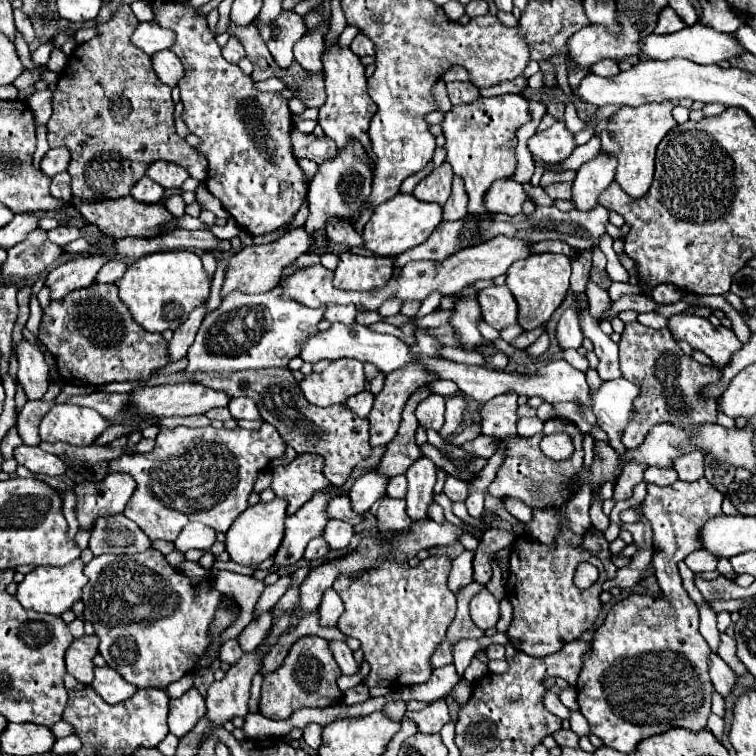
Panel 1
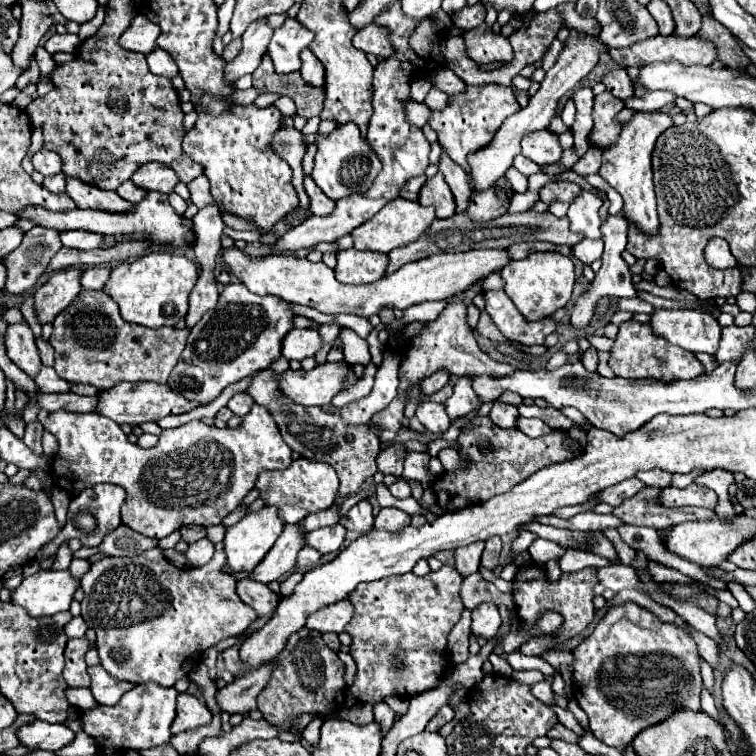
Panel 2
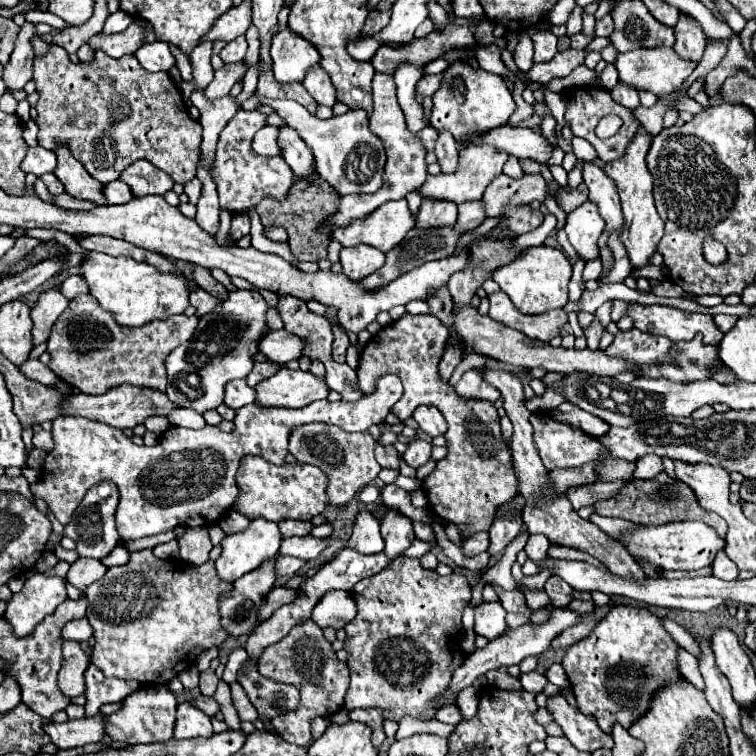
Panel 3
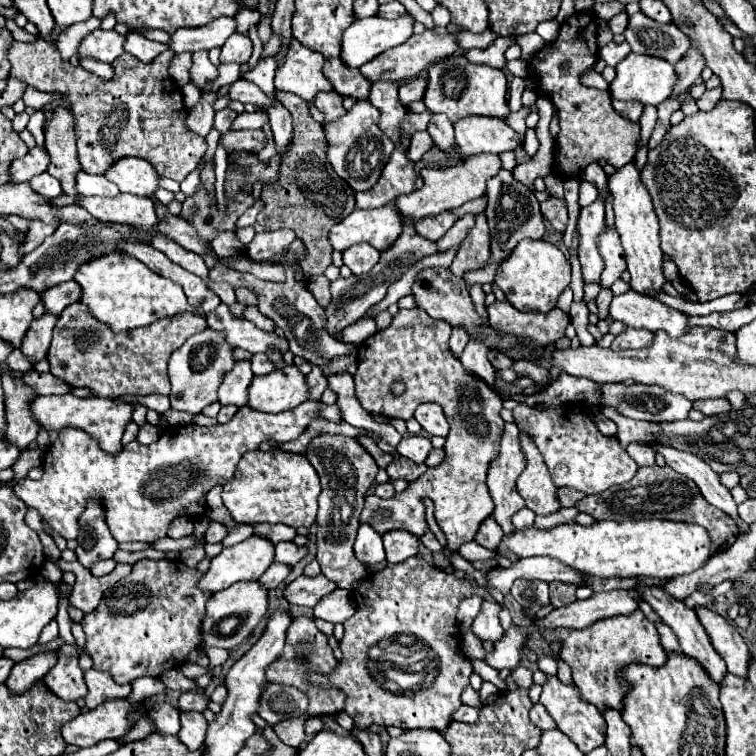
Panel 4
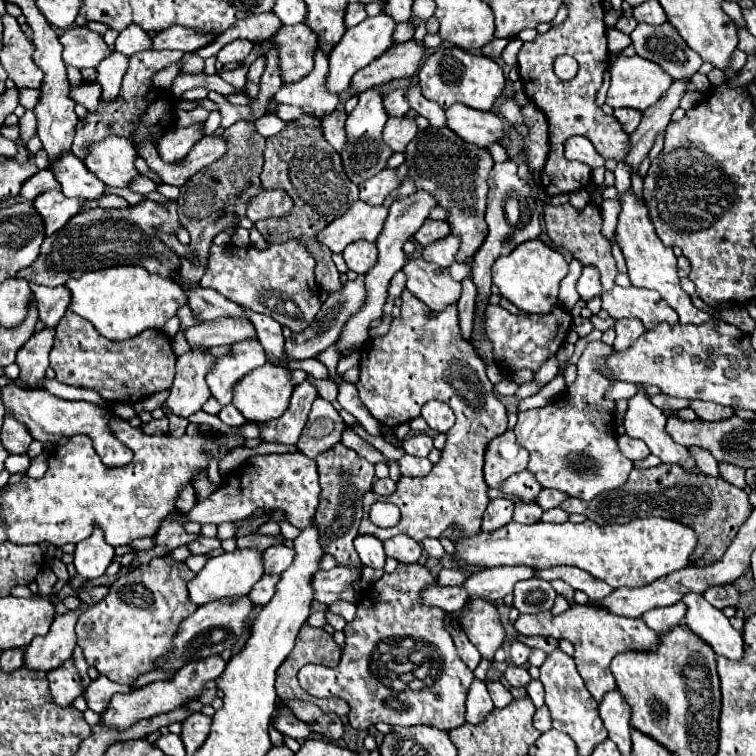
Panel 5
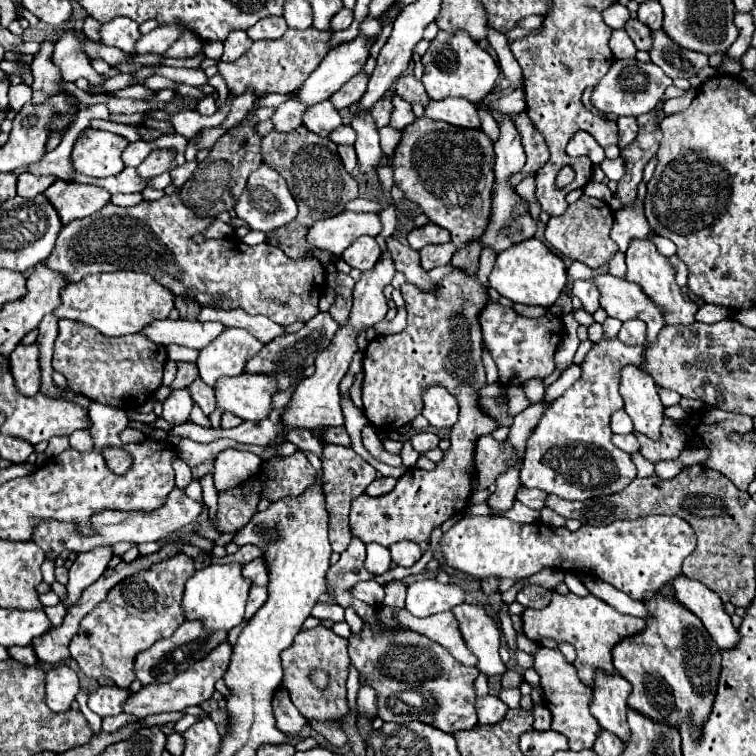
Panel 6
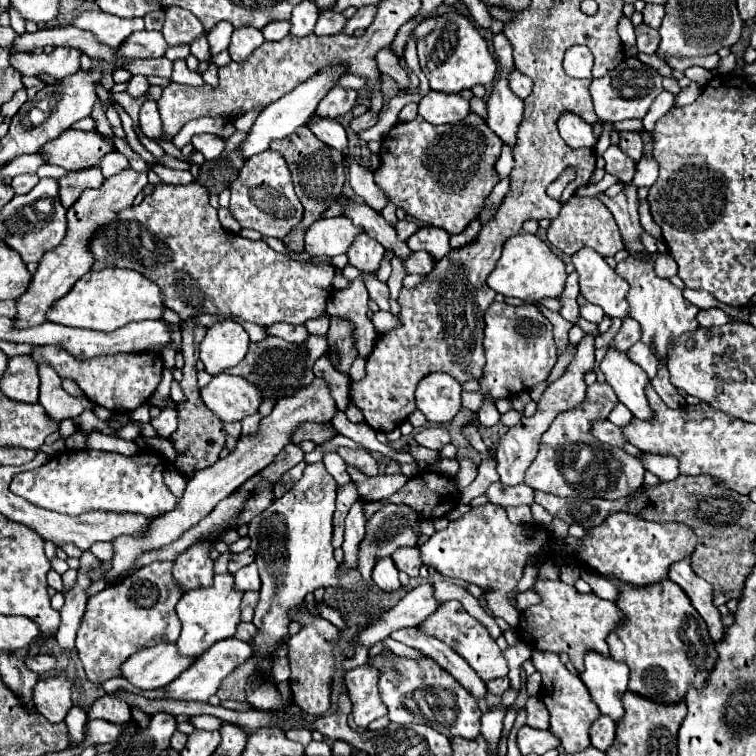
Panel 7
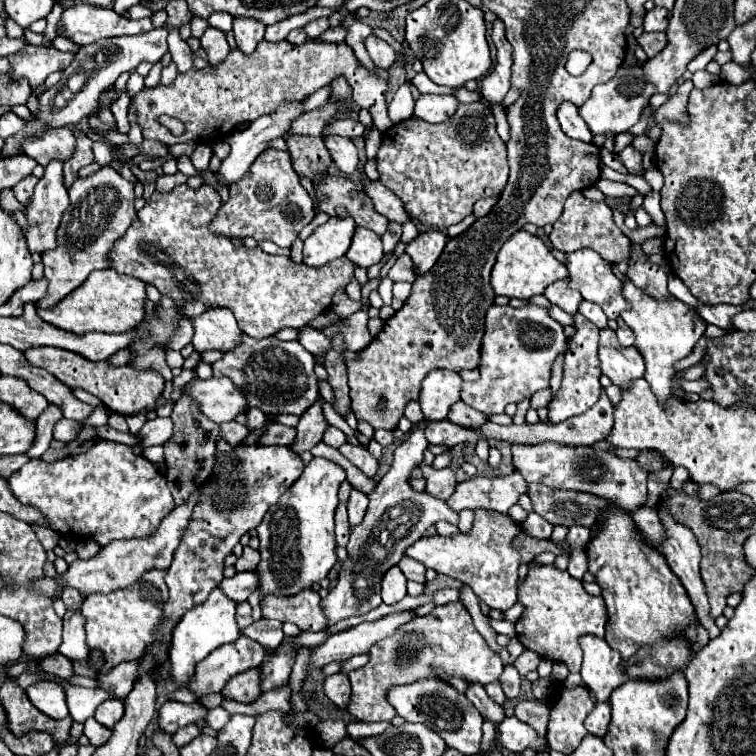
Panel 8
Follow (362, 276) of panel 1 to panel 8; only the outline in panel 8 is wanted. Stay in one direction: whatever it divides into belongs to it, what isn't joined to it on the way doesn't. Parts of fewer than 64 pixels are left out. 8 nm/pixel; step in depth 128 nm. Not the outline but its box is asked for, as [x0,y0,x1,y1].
[346,228,384,268]

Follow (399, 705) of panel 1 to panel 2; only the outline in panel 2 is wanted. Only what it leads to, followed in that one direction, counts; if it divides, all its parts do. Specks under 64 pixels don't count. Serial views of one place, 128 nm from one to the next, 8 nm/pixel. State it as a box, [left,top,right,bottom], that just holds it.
[374,702,396,734]

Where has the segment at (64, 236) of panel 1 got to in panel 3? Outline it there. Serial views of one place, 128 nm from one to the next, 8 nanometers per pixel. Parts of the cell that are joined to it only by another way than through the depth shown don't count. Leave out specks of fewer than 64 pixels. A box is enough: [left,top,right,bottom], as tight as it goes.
[78,236,180,274]

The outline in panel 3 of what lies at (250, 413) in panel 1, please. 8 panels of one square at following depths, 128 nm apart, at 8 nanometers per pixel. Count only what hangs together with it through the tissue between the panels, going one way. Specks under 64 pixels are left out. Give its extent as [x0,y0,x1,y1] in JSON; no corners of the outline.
[224,380,256,410]

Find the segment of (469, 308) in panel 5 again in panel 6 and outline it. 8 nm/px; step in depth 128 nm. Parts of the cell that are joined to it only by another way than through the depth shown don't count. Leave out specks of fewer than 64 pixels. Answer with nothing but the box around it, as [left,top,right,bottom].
[452,242,480,276]

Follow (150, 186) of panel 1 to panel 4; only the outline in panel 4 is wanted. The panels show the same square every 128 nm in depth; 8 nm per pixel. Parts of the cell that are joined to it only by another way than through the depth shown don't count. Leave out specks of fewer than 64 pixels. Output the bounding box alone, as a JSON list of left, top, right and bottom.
[76,172,120,196]

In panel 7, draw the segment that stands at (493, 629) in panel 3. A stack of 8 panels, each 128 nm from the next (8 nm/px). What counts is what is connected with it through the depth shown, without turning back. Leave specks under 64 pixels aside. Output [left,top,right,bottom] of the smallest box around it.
[418,600,508,682]

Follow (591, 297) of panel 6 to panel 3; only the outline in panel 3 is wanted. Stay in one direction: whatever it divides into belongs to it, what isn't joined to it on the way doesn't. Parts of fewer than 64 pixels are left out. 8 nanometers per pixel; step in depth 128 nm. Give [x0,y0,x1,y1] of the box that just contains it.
[566,202,604,260]

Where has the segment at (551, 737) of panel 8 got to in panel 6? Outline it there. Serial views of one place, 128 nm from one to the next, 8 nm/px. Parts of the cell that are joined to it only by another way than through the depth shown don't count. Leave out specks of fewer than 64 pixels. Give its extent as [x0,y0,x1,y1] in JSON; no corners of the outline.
[534,648,600,752]

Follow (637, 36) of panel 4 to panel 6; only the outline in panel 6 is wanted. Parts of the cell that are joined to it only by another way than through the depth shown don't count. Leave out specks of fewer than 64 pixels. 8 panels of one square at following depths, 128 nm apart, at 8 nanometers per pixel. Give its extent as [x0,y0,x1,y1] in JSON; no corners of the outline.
[648,30,708,78]

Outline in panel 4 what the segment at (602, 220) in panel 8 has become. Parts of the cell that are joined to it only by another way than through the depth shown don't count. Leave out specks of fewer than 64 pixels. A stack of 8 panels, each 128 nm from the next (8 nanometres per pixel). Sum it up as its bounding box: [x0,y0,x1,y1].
[540,198,612,320]

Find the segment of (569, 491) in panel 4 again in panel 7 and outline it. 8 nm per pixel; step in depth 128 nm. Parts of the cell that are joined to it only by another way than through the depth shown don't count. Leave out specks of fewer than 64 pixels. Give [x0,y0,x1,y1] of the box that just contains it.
[486,482,534,506]

